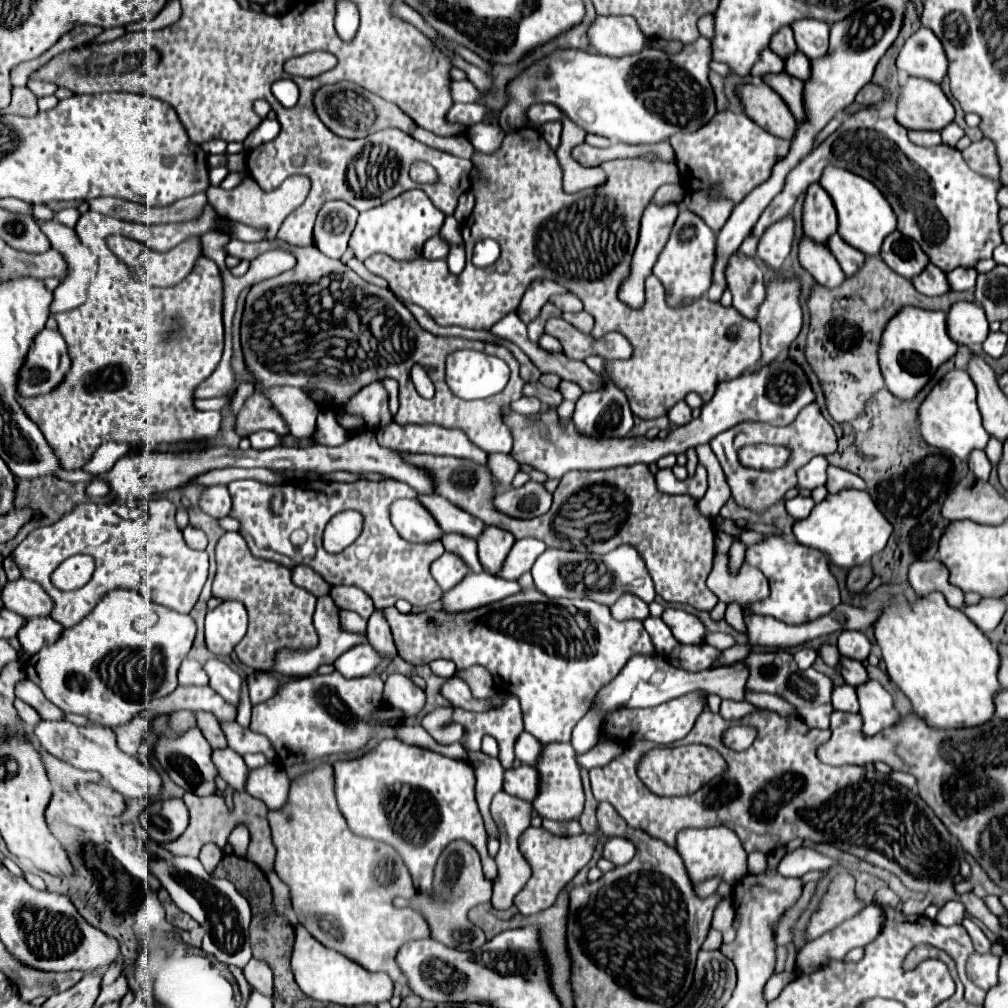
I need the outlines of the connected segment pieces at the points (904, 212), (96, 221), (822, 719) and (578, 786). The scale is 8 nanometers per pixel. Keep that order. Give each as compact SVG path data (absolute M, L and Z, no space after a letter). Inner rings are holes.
M864 108L852 114L834 134L790 170L782 192L756 222L752 234L762 236L756 256L770 268L778 270L792 250L794 218L788 214L792 212L796 198L806 192L810 184L820 182L826 166L850 170L876 184L898 216L898 230L916 240L930 262L944 272L952 272L958 266L974 268L978 260L992 258L994 248L1002 244L1002 224L998 220L1000 204L996 200L996 194L1002 188L1000 180L974 172L966 164L962 152L952 146L942 144L922 148L912 144L908 130L894 118L880 118L876 108Z
M94 210L80 216L74 232L88 251L92 284L82 306L56 314L72 360L66 378L68 394L62 394L58 386L52 394L20 400L58 454L62 468L82 468L104 442L158 446L214 438L222 416L196 410L194 392L216 370L224 348L222 278L216 262L200 256L196 266L164 264L162 252L148 254L150 248L140 244L151 234L148 226L126 224ZM170 284L176 286L152 288Z
M780 650L780 652L750 652L742 662L750 670L746 690L782 696L782 698L786 698L790 704L794 704L798 708L802 720L810 728L822 728L822 730L828 728L828 718L830 718L830 712L832 712L832 704L830 704L832 684L830 684L828 676L816 672L814 668L800 670L794 664L792 656L788 652L784 652L784 650Z
M546 744L544 748L546 752L536 766L540 772L540 792L532 802L532 806L542 818L548 818L548 820L576 820L580 818L585 803L580 770L574 760L576 752L572 744Z

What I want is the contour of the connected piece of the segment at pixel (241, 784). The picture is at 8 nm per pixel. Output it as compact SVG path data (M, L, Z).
M224 748L224 750L214 750L212 760L220 772L220 778L226 780L230 788L234 788L236 792L246 792L246 776L250 768L246 766L242 756L238 756L230 748Z

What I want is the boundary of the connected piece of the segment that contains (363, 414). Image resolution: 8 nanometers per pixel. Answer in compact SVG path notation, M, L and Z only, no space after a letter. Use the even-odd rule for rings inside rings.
M378 382L364 386L346 404L346 412L352 416L360 416L370 430L382 430L392 422L392 414L388 410L388 392Z

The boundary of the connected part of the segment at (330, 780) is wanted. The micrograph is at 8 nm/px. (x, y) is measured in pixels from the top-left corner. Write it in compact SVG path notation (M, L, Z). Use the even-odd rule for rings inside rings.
M322 764L314 772L294 780L288 804L278 812L270 812L268 820L276 846L274 870L278 878L290 886L292 904L300 924L306 926L306 930L310 930L326 948L342 952L368 972L386 972L392 980L402 978L404 972L400 972L396 962L398 948L410 940L430 938L430 926L422 914L414 912L414 908L394 906L394 898L414 898L416 888L412 884L412 876L394 848L378 840L356 836L348 828L336 802L334 768L330 764Z

